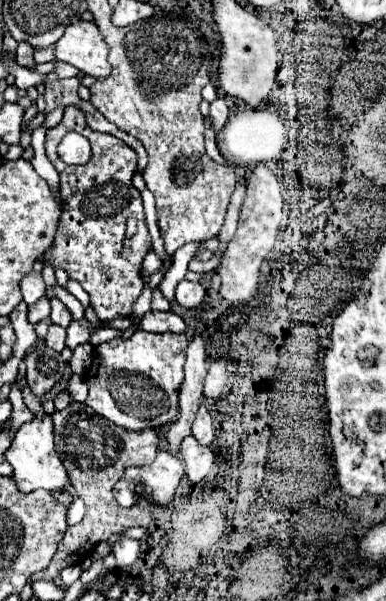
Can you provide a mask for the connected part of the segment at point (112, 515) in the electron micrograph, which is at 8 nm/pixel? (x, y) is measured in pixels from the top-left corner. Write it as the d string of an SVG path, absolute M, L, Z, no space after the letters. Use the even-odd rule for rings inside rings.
M71 401L63 411L55 411L51 417L55 423L57 455L67 469L69 481L75 489L75 495L85 501L87 511L85 511L85 517L81 523L77 523L65 531L49 567L39 573L34 573L30 577L32 582L41 579L55 581L65 567L83 563L101 541L107 541L111 535L121 533L133 525L149 527L149 523L151 523L149 509L141 509L137 505L133 505L129 509L121 507L113 497L113 485L115 485L115 481L121 479L121 475L127 467L141 467L141 465L153 463L155 453L157 453L157 443L159 443L157 433L153 429L145 429L139 433L123 429L119 425L113 425L111 421L107 421L101 415L89 413L89 409L83 409L83 407L87 407L87 405Z

